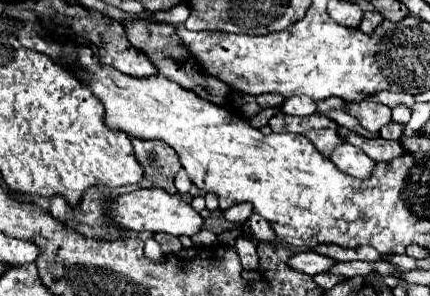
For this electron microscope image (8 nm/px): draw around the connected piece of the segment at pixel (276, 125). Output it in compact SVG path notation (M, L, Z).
M279 112L269 120L269 126L273 132L293 132L307 136L323 156L329 156L333 148L343 144L343 140L337 136L337 122L317 114L287 116Z

